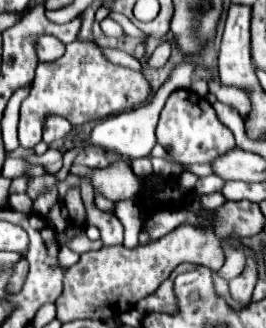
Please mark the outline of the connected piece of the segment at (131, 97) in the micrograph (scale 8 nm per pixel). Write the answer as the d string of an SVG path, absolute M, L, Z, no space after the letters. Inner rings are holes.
M74 40L66 44L66 52L62 58L38 64L30 94L24 98L20 108L20 146L32 149L38 142L42 142L42 128L48 116L62 116L72 126L82 126L90 120L106 118L118 110L134 108L146 102L148 94L150 86L144 80L142 72L134 72L130 68L108 62L92 42Z

